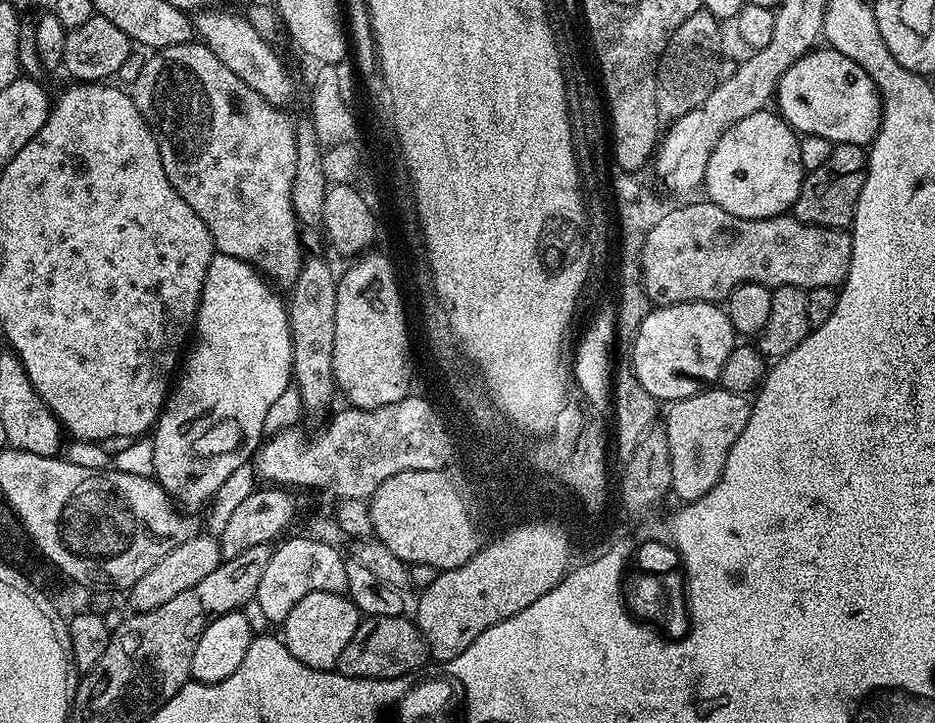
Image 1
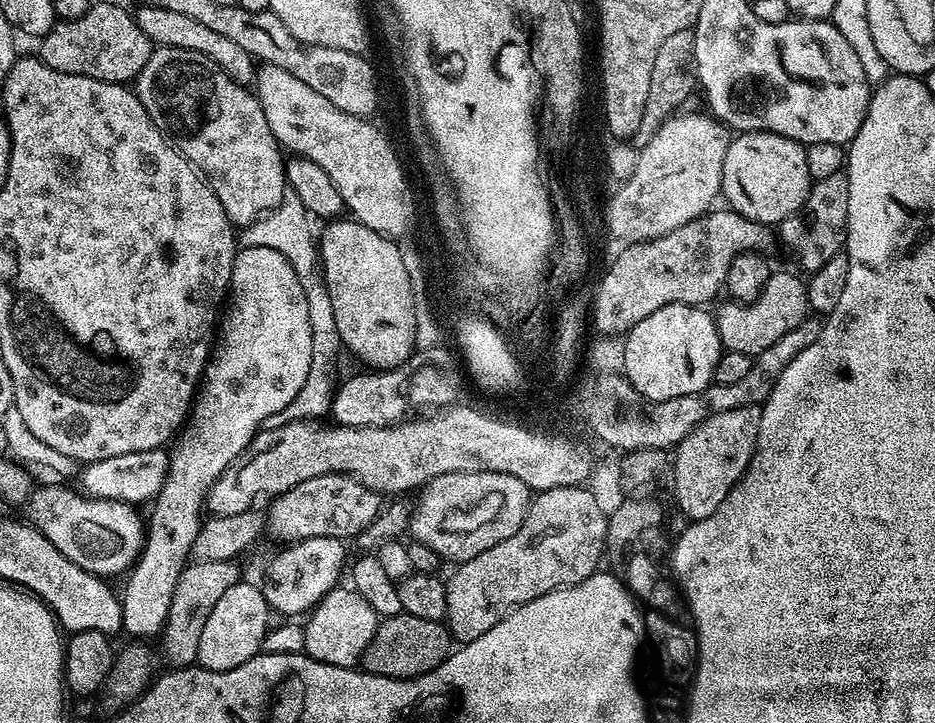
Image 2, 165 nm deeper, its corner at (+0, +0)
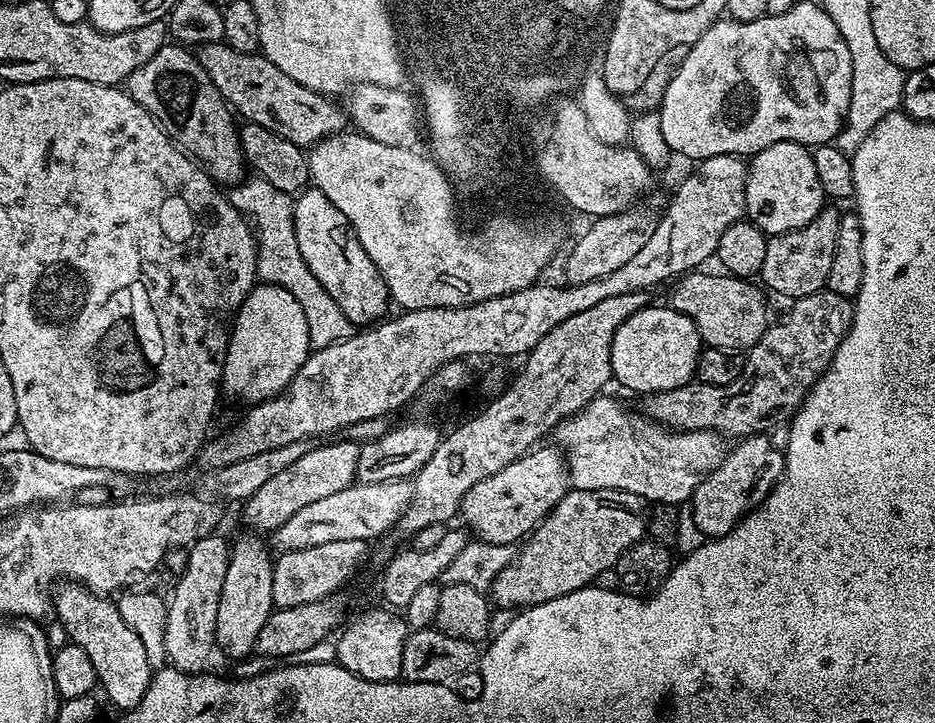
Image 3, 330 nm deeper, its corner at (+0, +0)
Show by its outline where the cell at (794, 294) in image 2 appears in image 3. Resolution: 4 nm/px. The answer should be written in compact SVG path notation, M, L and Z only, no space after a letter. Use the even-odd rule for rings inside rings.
M693 270L679 277L671 285L673 288L670 306L686 314L686 318L694 322L701 341L707 347L737 354L747 353L748 349L762 338L762 334L766 334L770 326L767 300L769 297L765 289L748 278L727 274L711 276L704 271L708 270Z

